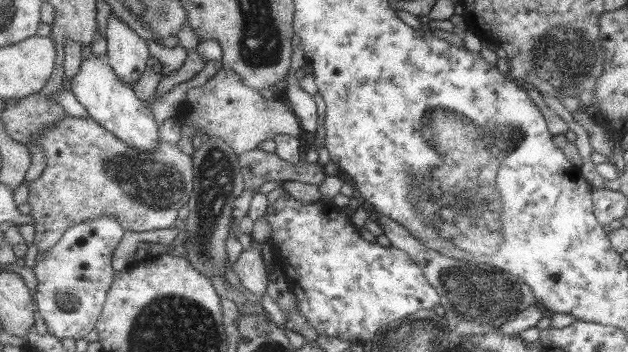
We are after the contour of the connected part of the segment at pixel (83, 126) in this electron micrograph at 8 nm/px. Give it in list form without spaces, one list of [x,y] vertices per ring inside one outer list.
[[[72,116],[42,133],[36,133],[32,142],[48,156],[48,167],[44,175],[29,184],[28,203],[34,219],[37,258],[58,244],[70,228],[88,220],[96,220],[96,217],[115,216],[124,230],[137,233],[172,229],[180,208],[188,204],[195,192],[194,158],[184,154],[178,143],[160,141],[161,144],[154,153],[142,153],[114,137],[112,132],[100,126],[96,120]]]

